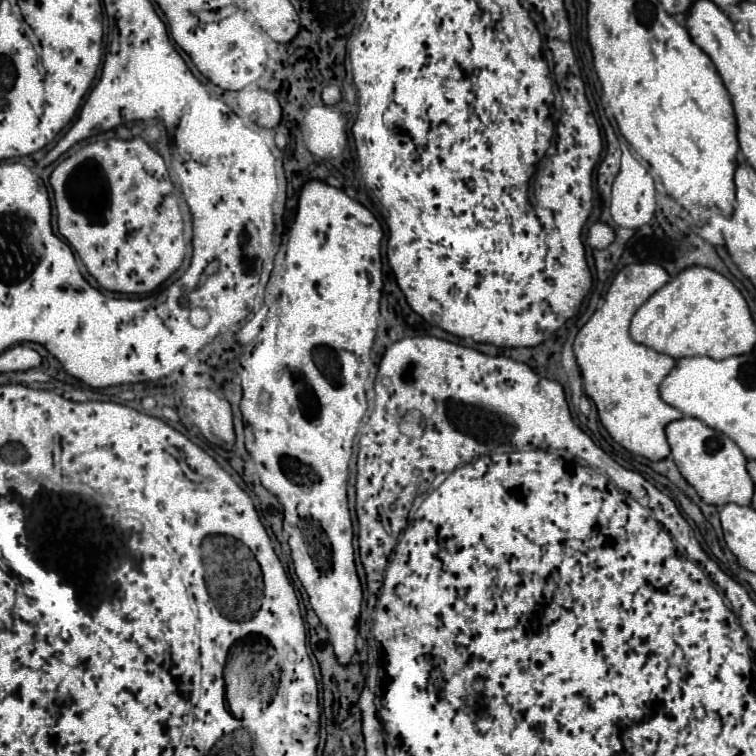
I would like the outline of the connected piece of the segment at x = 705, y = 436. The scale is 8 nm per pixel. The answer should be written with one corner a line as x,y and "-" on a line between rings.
698,419
672,421
666,427
666,437
680,473
698,491
704,503
750,505
754,495
754,483
746,471
746,457
734,441
724,437
720,431
712,431

